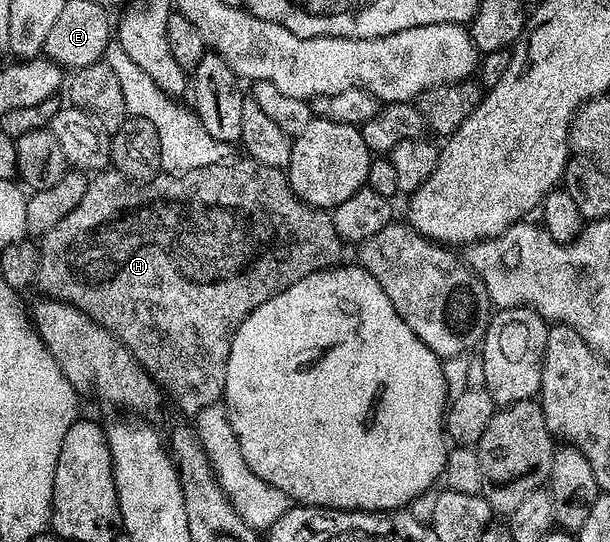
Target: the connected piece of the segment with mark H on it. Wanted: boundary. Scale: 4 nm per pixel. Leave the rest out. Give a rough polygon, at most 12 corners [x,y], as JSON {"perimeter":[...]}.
{"perimeter":[[231,158],[103,170],[37,287],[186,418],[232,338],[335,267],[327,209]]}

